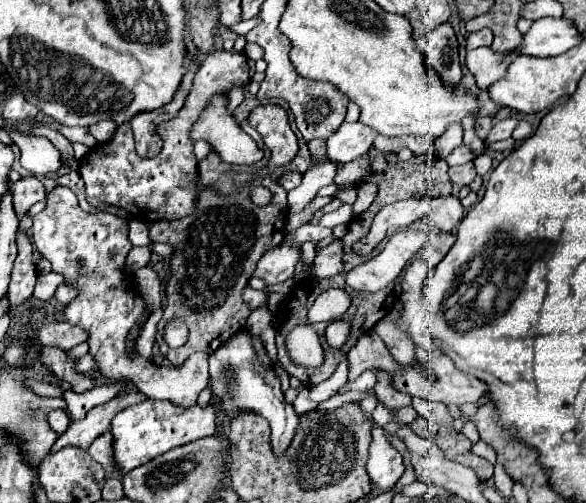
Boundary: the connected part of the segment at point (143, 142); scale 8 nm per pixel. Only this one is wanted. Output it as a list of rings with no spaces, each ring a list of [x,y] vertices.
[[[189,59],[189,71],[185,73],[183,83],[181,83],[175,99],[167,107],[161,107],[159,111],[147,111],[145,115],[135,115],[135,119],[131,119],[131,129],[135,135],[135,147],[137,147],[137,153],[141,157],[155,157],[161,151],[163,141],[155,131],[161,123],[173,119],[179,113],[179,109],[183,107],[185,97],[191,89],[191,79],[193,79],[195,71],[197,71],[197,65],[193,63],[193,59]]]

